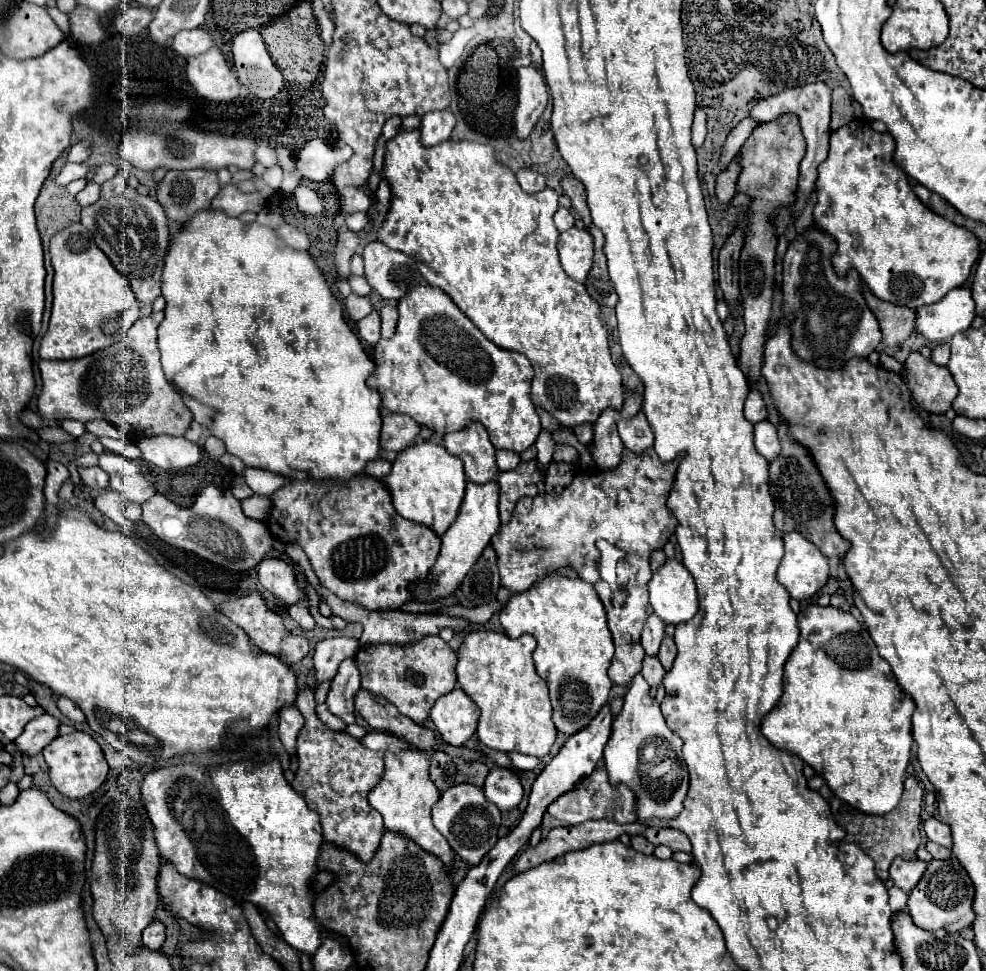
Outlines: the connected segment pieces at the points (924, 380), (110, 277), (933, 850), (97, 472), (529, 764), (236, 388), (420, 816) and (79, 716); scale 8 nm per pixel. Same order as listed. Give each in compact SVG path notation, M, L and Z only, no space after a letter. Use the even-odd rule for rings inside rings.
M911 352L905 366L905 384L913 400L927 412L945 414L957 396L957 384L945 366L937 366L921 352Z
M73 224L51 238L49 250L55 268L53 312L39 356L43 360L73 360L121 342L125 330L141 318L139 302L127 280L97 248L93 234L83 224Z
M927 842L925 848L927 848L929 854L931 854L933 858L937 858L937 860L949 860L949 858L951 858L951 850L949 850L949 848L941 848L941 846L937 846L935 842Z
M93 466L93 468L79 468L79 474L81 474L81 480L85 482L85 486L91 486L91 488L105 488L109 484L109 476L99 468L99 466Z
M509 754L509 756L519 770L535 770L541 764L541 760L533 756L523 756L523 754Z
M197 212L181 232L171 240L169 252L165 258L163 270L163 296L167 300L165 306L165 320L159 324L159 350L161 350L161 364L167 380L173 380L173 386L179 390L185 406L191 410L193 420L205 426L213 436L225 442L227 452L241 458L245 466L269 470L273 474L285 476L289 480L351 480L365 472L371 460L381 458L381 392L371 390L367 384L369 374L373 374L375 366L373 360L367 356L363 346L359 344L357 334L345 322L343 306L331 294L323 274L315 266L313 258L307 252L293 250L285 246L275 236L275 230L267 226L259 226L257 222L245 224L239 218L229 218L223 212Z
M383 750L383 760L385 774L381 782L369 792L369 804L383 816L385 828L401 832L403 836L415 840L423 850L437 854L449 870L453 862L453 850L431 820L431 808L435 806L439 792L429 778L429 754L423 750L401 750L399 754Z
M59 698L59 700L57 700L57 706L59 706L59 710L61 710L69 720L73 720L73 722L85 722L83 712L81 712L69 698Z

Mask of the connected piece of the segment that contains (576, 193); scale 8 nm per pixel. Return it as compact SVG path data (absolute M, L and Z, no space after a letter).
M565 176L561 180L561 188L565 190L565 194L571 198L571 204L575 208L575 212L581 216L581 220L585 222L585 228L589 230L593 226L591 222L591 214L589 214L589 206L587 206L587 198L585 198L585 188L581 186L581 182L573 176Z

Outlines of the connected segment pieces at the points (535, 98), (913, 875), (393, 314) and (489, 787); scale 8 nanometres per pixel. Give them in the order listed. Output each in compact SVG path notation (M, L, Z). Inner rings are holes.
M533 64L517 68L517 78L519 78L519 96L513 116L515 134L519 138L527 138L547 106L547 82L543 76L543 68Z
M895 858L893 864L891 864L891 868L889 868L889 878L893 880L893 884L897 888L901 888L903 892L909 892L921 880L925 868L927 868L927 864L921 862L921 860Z
M383 306L381 310L381 336L383 338L391 338L395 334L395 326L397 326L397 306Z
M493 768L483 786L485 798L501 812L511 812L523 798L523 786L519 776L507 768Z

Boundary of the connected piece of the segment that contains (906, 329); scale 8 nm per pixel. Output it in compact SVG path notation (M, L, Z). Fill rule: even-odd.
M863 286L863 296L867 300L869 310L873 310L879 326L881 326L881 334L883 334L883 344L887 350L897 350L913 332L913 320L915 320L915 312L905 308L905 306L893 306L889 302L883 302L879 298L875 298L867 286Z

